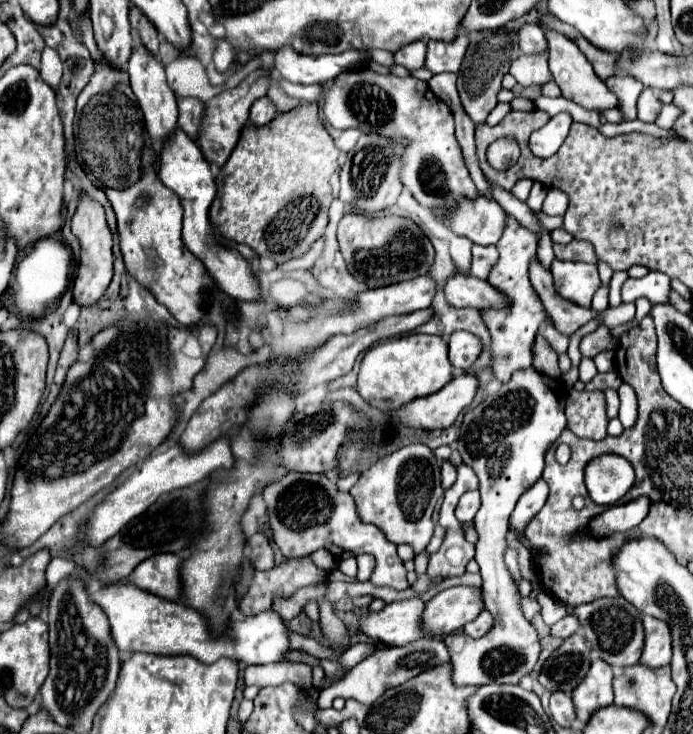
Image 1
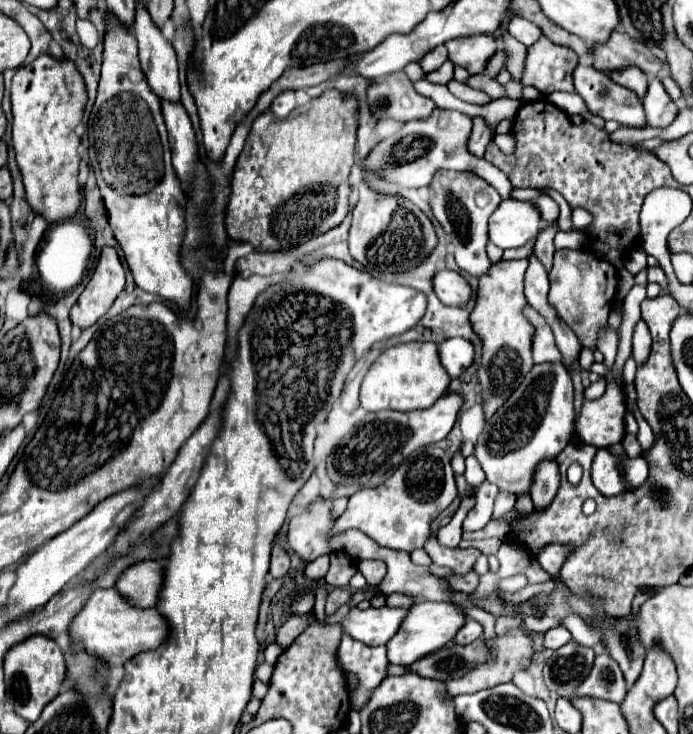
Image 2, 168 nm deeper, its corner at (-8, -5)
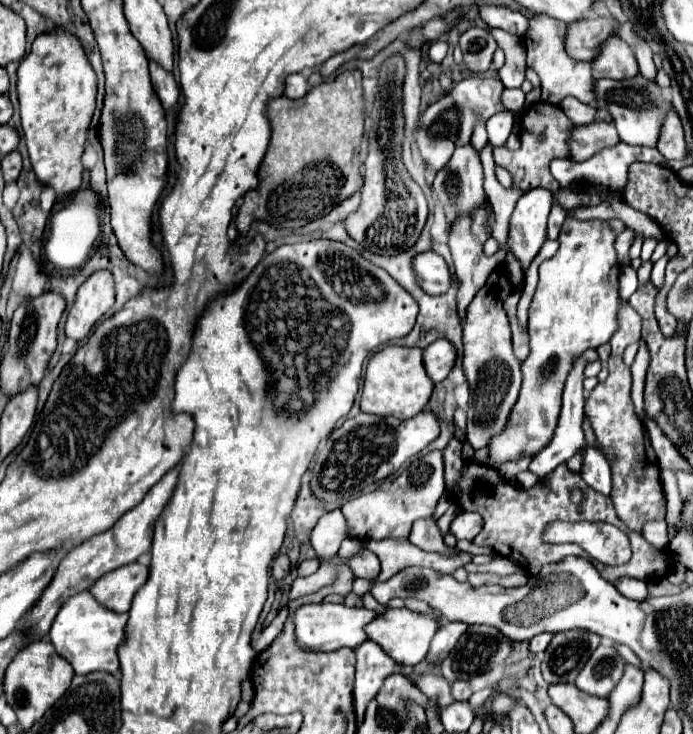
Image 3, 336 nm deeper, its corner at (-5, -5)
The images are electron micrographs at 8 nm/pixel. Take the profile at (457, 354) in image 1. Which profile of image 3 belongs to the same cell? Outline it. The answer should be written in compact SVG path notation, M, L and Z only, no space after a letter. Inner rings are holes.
M445 338L429 344L423 350L423 366L425 372L429 374L429 378L437 384L441 380L447 378L447 374L451 372L453 364L455 364L455 348L451 342L445 342Z

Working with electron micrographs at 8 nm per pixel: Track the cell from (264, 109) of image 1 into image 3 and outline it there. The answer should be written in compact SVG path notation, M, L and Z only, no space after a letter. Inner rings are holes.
M289 74L285 80L285 96L289 98L303 98L309 90L309 82L305 74Z

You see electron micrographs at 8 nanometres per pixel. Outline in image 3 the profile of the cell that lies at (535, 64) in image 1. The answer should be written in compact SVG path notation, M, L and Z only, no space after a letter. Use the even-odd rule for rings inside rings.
M535 14L529 18L529 30L521 36L527 48L527 66L531 66L541 80L543 94L541 100L549 104L559 104L565 96L573 96L585 104L593 104L593 78L591 64L573 60L563 46L565 40L565 22L557 22L555 18Z

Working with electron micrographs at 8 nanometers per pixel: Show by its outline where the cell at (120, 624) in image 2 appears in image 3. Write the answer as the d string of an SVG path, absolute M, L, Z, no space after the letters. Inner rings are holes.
M81 592L61 604L49 630L49 640L55 652L73 666L75 674L89 674L97 670L115 674L119 670L117 646L125 638L125 624L127 614L107 610L89 592Z

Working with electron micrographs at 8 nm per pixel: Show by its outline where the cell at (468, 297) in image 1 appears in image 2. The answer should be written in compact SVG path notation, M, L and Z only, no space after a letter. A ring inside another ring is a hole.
M448 268L440 270L434 276L434 292L440 298L440 302L444 302L448 306L462 306L462 304L470 302L470 298L472 298L472 288L470 288L468 280Z

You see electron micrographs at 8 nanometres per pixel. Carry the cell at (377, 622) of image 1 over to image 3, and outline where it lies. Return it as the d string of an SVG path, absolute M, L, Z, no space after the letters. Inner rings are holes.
M303 604L293 612L295 620L295 640L301 648L313 652L329 652L343 646L357 648L361 642L367 640L365 624L369 624L377 614L367 608L349 608L345 604Z

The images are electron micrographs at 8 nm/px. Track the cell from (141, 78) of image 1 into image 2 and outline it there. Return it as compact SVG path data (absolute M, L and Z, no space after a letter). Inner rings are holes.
M138 4L134 34L138 40L138 56L148 86L156 90L160 100L180 102L180 84L178 84L178 64L172 44L168 44L160 30L146 14L144 6Z

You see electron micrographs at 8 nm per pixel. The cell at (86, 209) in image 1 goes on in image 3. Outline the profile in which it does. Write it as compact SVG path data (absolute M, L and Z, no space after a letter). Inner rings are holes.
M109 270L95 272L77 292L77 298L67 314L65 336L81 342L89 336L95 322L113 306L115 290Z

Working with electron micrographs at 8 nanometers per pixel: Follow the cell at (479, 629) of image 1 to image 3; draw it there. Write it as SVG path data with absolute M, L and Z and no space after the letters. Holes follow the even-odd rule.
M443 622L441 628L437 630L433 642L431 642L427 662L429 664L441 664L465 630L467 630L467 626L463 622Z

